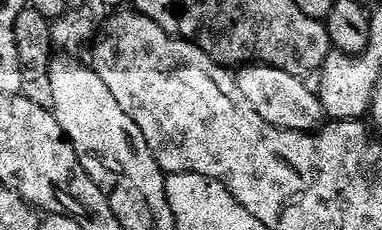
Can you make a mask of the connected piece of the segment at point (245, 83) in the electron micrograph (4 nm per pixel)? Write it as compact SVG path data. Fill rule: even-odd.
M250 64L238 72L237 80L247 101L255 105L255 111L276 128L312 134L326 124L327 116L320 94L314 88L312 90L300 76L279 70L278 67Z

